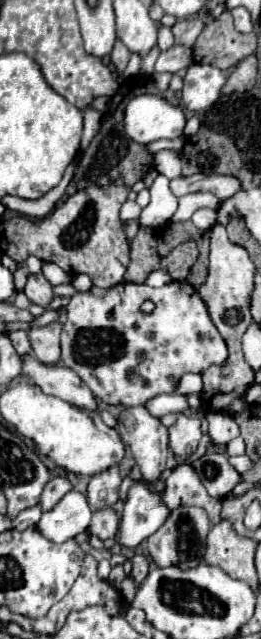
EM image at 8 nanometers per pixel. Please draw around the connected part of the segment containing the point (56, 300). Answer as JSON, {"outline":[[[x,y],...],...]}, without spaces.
{"outline":[[[55,295],[55,297],[53,297],[53,301],[47,305],[47,309],[57,311],[59,315],[65,315],[69,301],[71,301],[71,297],[65,297],[65,295]]]}

